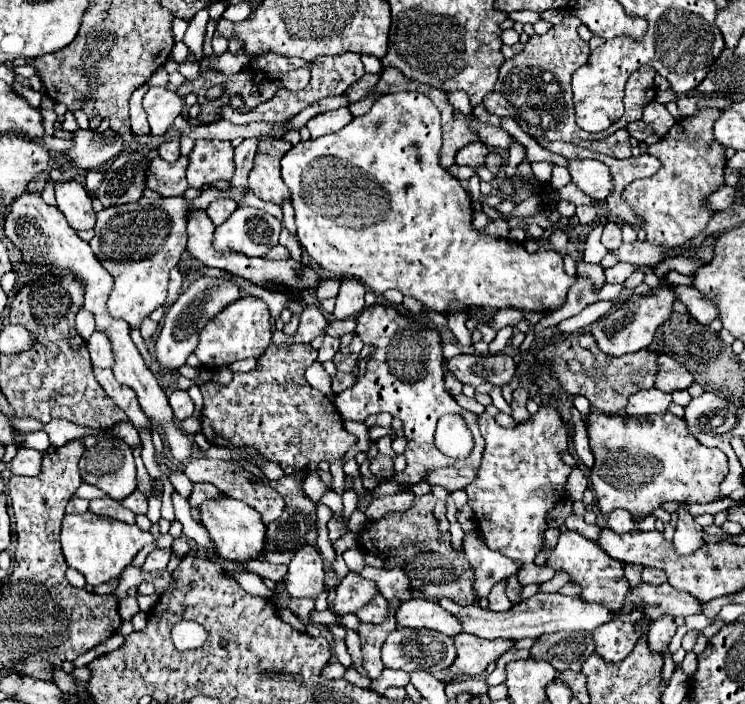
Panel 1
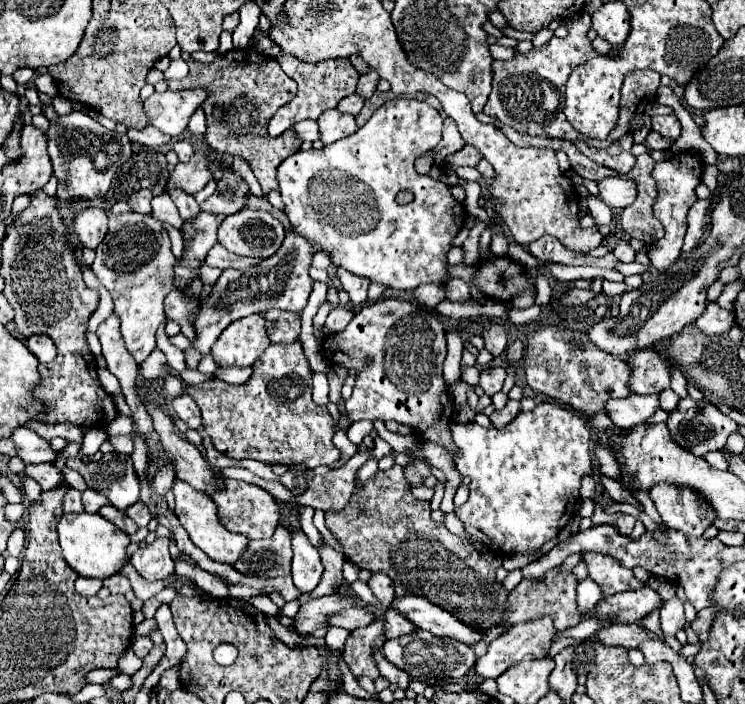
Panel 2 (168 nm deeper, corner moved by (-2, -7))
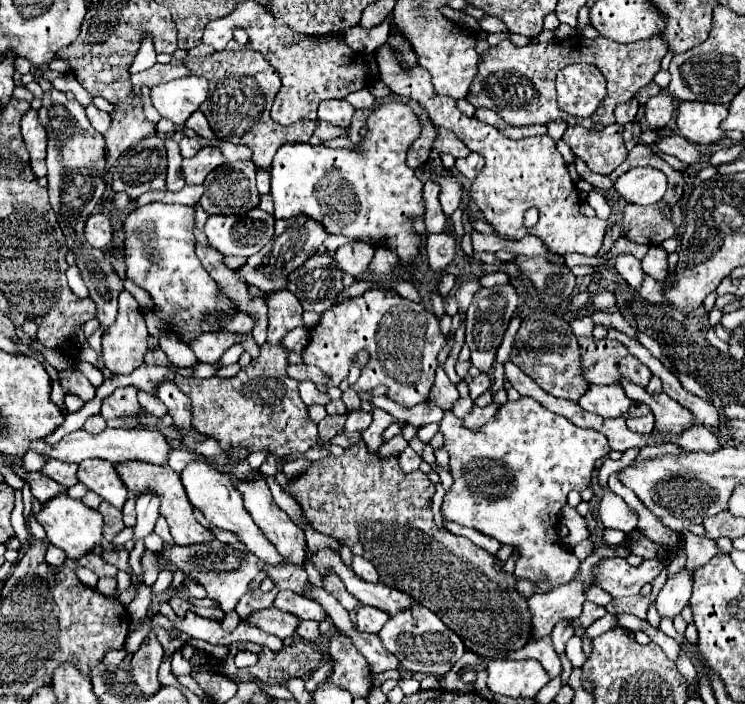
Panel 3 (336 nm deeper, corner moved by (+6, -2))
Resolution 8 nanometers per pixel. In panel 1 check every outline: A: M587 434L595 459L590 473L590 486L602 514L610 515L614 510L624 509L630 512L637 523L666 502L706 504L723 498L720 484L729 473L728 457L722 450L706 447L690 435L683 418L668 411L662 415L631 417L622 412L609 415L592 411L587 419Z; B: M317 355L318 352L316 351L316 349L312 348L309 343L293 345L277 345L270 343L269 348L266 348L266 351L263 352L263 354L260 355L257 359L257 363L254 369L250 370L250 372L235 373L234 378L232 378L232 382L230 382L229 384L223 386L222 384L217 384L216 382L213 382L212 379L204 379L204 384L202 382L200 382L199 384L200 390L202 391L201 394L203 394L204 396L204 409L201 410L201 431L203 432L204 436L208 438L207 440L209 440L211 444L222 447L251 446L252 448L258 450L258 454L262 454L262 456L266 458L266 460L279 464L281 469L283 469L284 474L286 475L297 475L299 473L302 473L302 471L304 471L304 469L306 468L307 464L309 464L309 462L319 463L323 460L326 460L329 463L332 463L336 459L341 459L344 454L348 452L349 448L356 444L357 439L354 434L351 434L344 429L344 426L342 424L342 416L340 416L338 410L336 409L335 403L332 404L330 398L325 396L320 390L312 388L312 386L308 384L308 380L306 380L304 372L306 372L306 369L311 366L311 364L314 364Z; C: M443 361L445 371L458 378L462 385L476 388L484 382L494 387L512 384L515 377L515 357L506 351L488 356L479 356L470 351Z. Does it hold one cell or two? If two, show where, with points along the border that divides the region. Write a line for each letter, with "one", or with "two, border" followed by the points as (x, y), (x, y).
A: one
B: one
C: one

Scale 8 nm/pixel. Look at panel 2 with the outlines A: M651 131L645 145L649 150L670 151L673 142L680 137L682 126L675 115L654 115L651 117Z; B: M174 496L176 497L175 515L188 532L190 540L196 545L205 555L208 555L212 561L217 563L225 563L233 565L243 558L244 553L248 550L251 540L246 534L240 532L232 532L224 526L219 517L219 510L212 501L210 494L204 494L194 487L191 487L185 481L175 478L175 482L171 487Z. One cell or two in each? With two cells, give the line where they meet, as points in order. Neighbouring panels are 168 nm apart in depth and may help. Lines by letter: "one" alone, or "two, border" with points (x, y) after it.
A: two, border (651, 131), (655, 130), (667, 136), (672, 142)
B: one

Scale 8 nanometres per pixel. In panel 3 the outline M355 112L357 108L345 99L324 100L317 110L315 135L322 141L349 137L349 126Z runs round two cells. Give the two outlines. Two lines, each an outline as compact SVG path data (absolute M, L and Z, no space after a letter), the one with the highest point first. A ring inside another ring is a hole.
M329 99L319 104L317 119L339 127L349 127L355 112L357 108L349 104L347 100Z
M318 121L315 135L322 141L340 138L341 136L349 137L349 127L339 127L326 121Z

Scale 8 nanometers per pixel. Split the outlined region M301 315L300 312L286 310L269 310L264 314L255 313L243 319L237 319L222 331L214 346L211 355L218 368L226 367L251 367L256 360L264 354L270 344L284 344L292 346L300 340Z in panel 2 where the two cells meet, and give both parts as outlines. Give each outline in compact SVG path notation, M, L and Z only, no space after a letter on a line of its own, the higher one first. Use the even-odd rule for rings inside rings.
M269 310L264 312L267 318L267 331L271 344L292 346L300 340L300 312L286 310Z
M255 313L230 323L212 346L211 355L218 368L253 368L270 344L267 318Z

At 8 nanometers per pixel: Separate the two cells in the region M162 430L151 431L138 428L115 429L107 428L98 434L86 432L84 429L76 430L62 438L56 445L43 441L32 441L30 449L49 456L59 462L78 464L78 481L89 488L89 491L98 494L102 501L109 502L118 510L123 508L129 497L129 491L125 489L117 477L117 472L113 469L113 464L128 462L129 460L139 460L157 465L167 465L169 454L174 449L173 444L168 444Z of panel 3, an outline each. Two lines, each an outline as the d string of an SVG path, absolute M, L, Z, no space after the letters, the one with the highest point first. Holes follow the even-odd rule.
M107 428L98 434L86 432L84 429L76 430L62 438L56 445L43 441L32 441L30 449L49 456L49 459L55 459L59 462L73 463L80 465L83 461L100 458L111 464L128 462L129 460L139 460L146 463L157 465L167 465L169 454L174 449L173 444L168 444L162 430L151 431L138 428L133 429L115 429Z
M100 458L83 461L78 467L78 481L89 488L89 491L98 494L102 501L109 502L118 510L123 508L129 497L129 491L125 489L113 469L113 464Z

